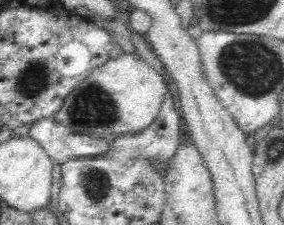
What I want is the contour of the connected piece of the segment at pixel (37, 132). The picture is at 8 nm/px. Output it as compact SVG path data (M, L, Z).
M54 118L36 120L29 127L28 136L36 140L55 165L84 156L107 152L110 142L86 134L74 134L70 128L58 125Z

